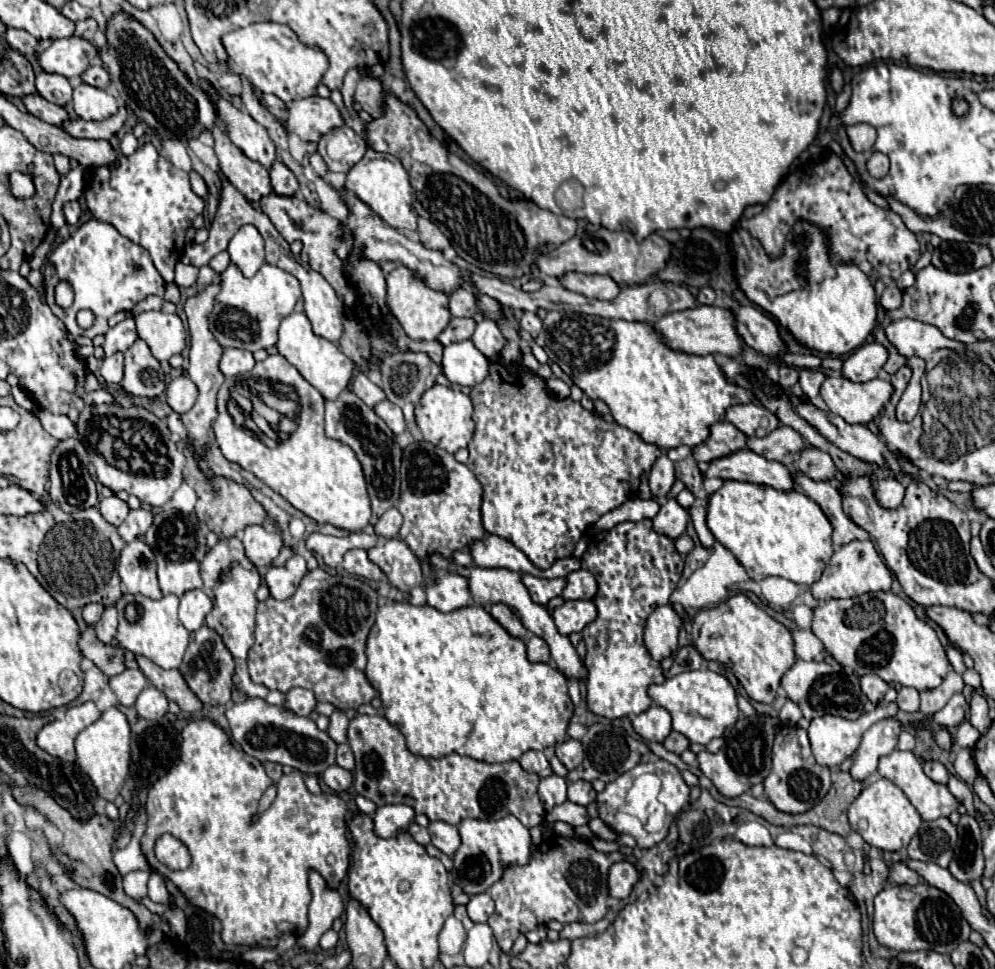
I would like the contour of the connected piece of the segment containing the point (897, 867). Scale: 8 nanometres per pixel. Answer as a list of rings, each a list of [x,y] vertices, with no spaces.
[[[898,862],[898,864],[890,864],[890,880],[896,882],[896,884],[908,884],[908,886],[914,886],[914,884],[920,884],[924,882],[924,878],[920,874],[916,874],[914,870],[910,870],[906,864]]]

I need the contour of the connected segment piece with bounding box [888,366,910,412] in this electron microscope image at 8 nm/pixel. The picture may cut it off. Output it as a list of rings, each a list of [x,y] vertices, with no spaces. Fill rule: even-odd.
[[[902,366],[902,368],[900,368],[896,374],[892,374],[892,380],[890,380],[890,384],[892,384],[894,392],[892,392],[890,400],[888,400],[888,404],[890,404],[892,412],[894,412],[894,408],[896,408],[898,400],[900,400],[900,396],[902,396],[902,392],[904,392],[904,388],[906,388],[908,380],[910,380],[910,366]]]

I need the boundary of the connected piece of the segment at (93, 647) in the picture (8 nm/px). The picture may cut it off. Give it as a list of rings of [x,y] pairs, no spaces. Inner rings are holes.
[[[88,626],[80,634],[80,650],[84,658],[92,660],[96,668],[108,678],[126,670],[126,664],[124,664],[126,650],[122,646],[116,646],[116,650],[112,650],[110,644],[100,644],[100,640],[96,640],[96,632],[92,626]]]

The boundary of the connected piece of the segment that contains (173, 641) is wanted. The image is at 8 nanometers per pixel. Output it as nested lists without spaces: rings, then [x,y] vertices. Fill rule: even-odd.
[[[124,596],[120,602],[118,602],[118,634],[116,634],[116,640],[130,652],[134,654],[140,654],[140,656],[146,656],[150,658],[154,664],[158,664],[160,668],[164,670],[170,670],[170,668],[178,668],[182,664],[182,656],[184,656],[184,650],[188,646],[188,640],[190,640],[190,632],[180,624],[178,620],[178,596],[162,596],[160,600],[152,600],[152,598],[146,598],[146,596]],[[128,602],[134,602],[138,608],[140,608],[140,616],[136,622],[128,622],[124,618],[124,608]]]

